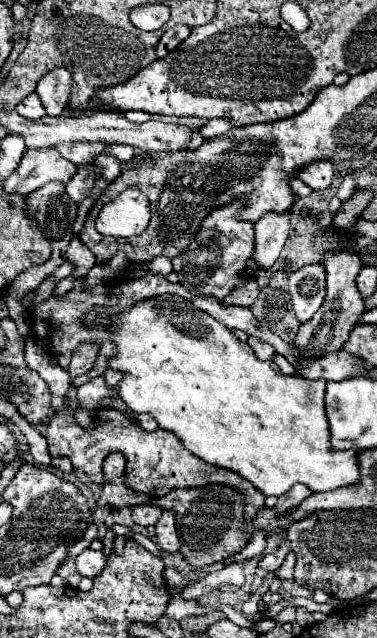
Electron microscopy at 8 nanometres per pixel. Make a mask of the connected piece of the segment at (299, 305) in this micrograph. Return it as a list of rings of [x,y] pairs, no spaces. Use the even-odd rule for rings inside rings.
[[[323,264],[303,266],[289,276],[289,294],[299,322],[307,322],[319,310],[325,298],[325,268]]]

